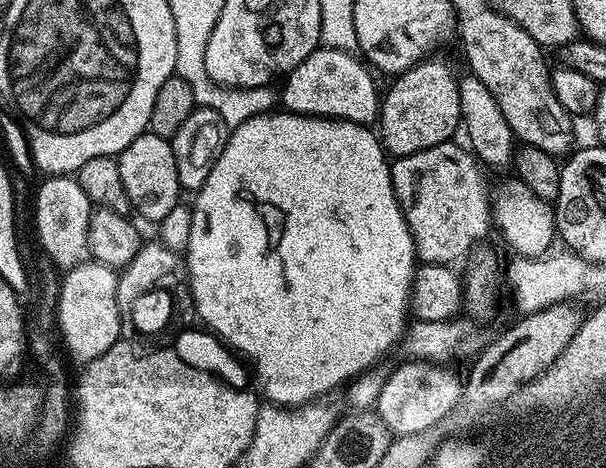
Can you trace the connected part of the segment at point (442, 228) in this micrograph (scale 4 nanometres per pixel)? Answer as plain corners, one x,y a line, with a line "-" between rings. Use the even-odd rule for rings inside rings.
451,140
436,144
436,148
424,148
424,152
412,152
412,156
394,158
390,162
394,195
410,229
417,261
422,264
435,262
437,266
444,266
454,264
457,258
465,259
481,243
478,241
492,230
492,202
489,197
486,199
486,184
478,171
480,163
465,145
456,143

